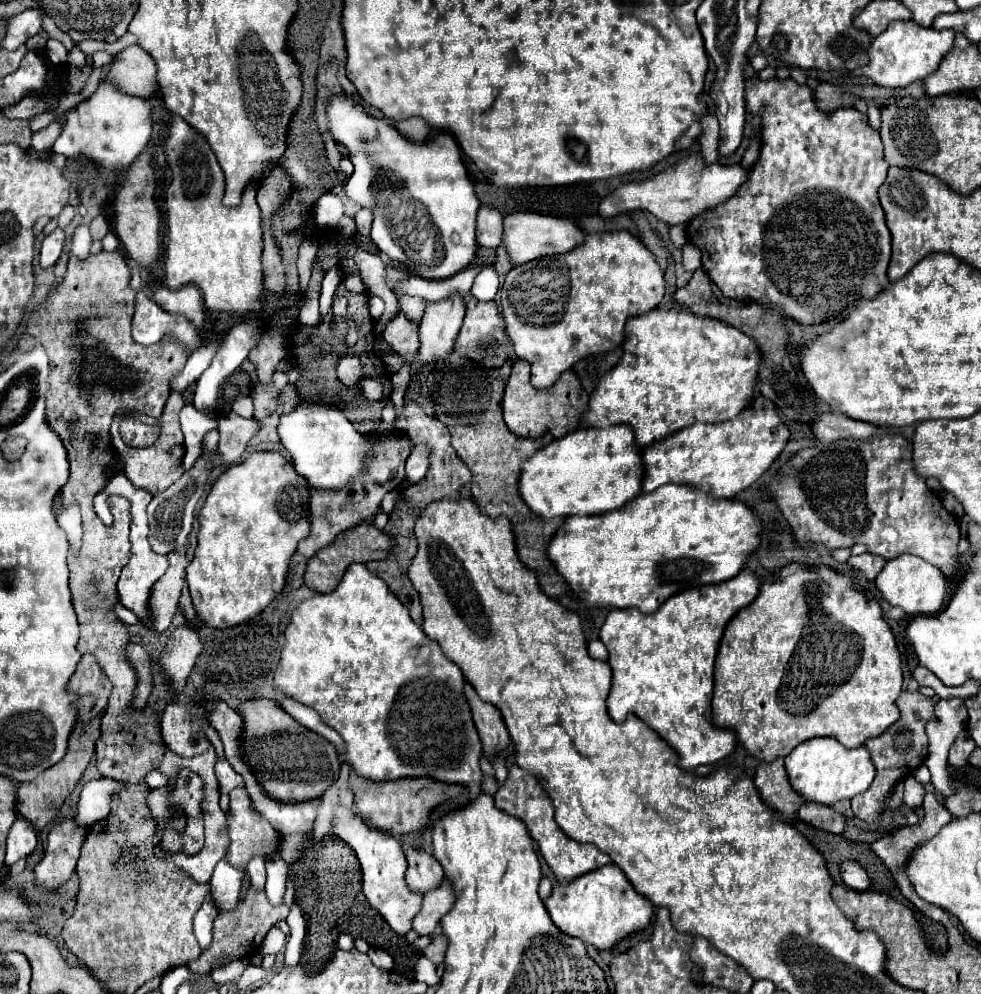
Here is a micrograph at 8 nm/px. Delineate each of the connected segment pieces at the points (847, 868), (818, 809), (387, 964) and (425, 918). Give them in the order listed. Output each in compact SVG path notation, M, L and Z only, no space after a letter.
M845 862L843 868L841 868L841 876L843 876L843 882L849 886L849 888L857 888L857 890L867 890L867 872L857 864L857 862Z
M805 804L803 810L799 810L799 818L819 830L831 832L831 834L841 834L847 826L847 820L835 812L829 806L819 806L819 804Z
M370 948L369 958L371 958L371 962L373 962L373 964L381 970L391 970L391 968L393 968L393 960L391 960L391 955L384 950Z
M443 878L443 882L435 890L431 890L431 894L425 894L423 908L413 920L413 930L419 932L421 936L433 934L439 920L451 910L453 904L455 904L453 886L447 878Z

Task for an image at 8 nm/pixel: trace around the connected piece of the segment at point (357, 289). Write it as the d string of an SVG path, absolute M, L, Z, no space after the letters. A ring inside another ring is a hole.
M343 276L341 284L343 284L349 292L355 292L355 294L363 294L363 296L367 296L365 286L361 284L361 280L357 280L357 276Z

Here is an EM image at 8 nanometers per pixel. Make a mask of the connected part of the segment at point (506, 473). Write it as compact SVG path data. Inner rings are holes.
M451 352L447 360L435 364L433 370L427 374L427 388L435 404L435 418L447 426L457 456L465 462L465 466L473 474L471 496L477 500L481 512L489 516L491 514L507 516L511 520L517 540L517 554L521 562L527 568L539 572L539 584L547 596L559 598L571 594L571 588L567 586L567 582L563 582L563 576L555 570L555 564L547 558L547 546L555 536L555 532L565 522L565 518L553 518L553 520L539 518L531 514L523 498L519 498L521 464L527 458L531 458L539 448L551 444L553 436L545 434L543 438L519 438L507 430L503 422L501 404L503 404L503 390L509 374L511 374L511 362L505 362L505 366L501 368L485 370L479 364L467 360L465 356Z

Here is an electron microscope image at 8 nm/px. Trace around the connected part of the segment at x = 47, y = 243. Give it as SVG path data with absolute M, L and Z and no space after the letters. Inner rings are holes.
M61 228L45 236L41 244L41 266L55 266L55 262L63 252L63 244L65 244L65 232Z

